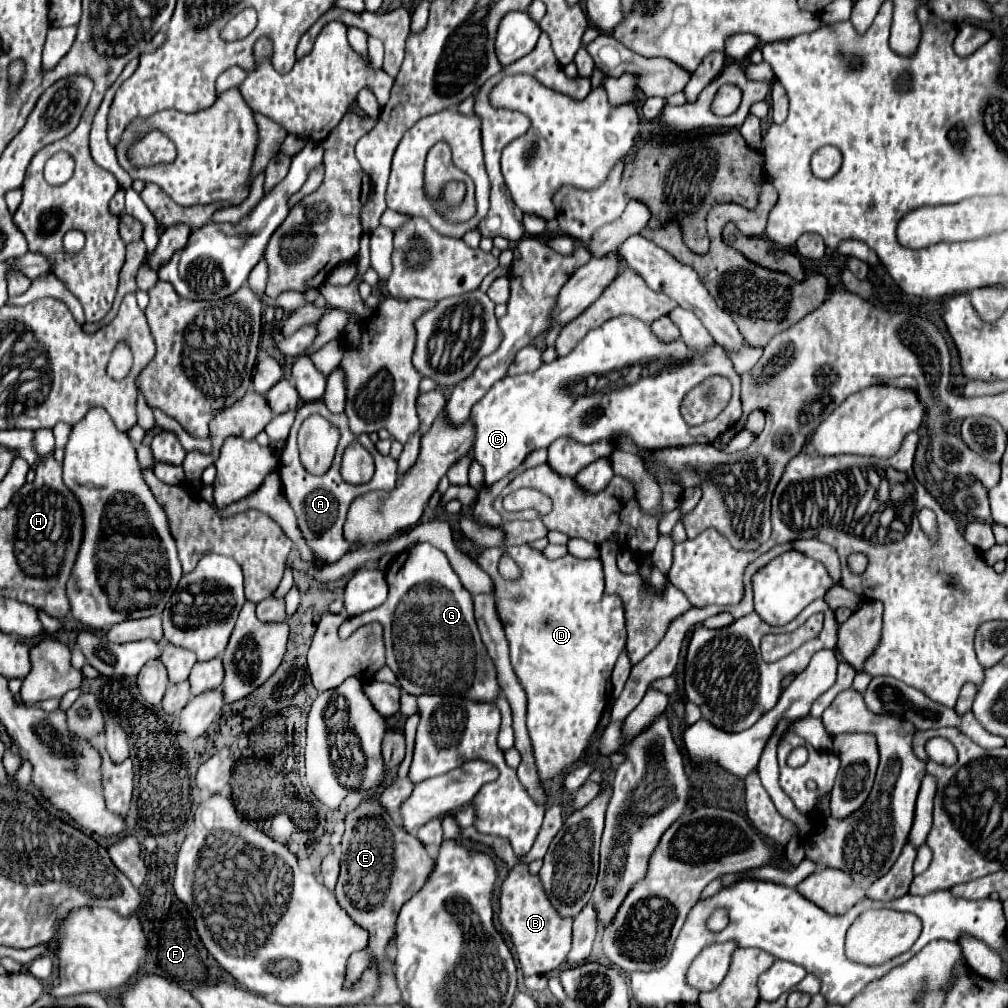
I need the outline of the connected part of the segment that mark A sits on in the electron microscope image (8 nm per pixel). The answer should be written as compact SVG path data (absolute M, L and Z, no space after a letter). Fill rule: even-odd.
M317 400L317 402L305 402L297 408L297 416L295 416L295 424L289 432L289 438L287 438L287 444L285 444L285 450L283 450L283 456L281 456L281 468L279 468L279 476L281 476L281 484L283 484L283 494L287 496L287 500L291 502L295 514L297 514L297 522L299 522L299 528L303 532L303 536L307 538L307 544L311 546L311 550L325 558L329 564L331 562L337 562L339 558L343 558L345 554L349 552L355 552L355 550L361 550L363 544L361 542L349 542L343 534L343 524L345 524L345 516L347 516L347 510L351 506L351 502L361 496L361 494L367 494L367 492L373 492L373 490L393 490L395 486L395 480L397 480L397 462L391 458L391 456L381 456L375 448L375 444L369 440L367 434L361 434L361 436L355 436L349 426L347 426L347 416L345 414L333 414L327 410L327 406ZM311 414L321 414L323 418L327 418L329 422L333 422L339 430L341 430L341 440L339 440L339 446L337 446L337 454L335 454L335 460L333 460L333 466L321 474L321 476L315 476L315 474L309 474L305 470L305 466L301 464L299 460L299 450L297 450L297 430L301 426L301 422L311 416ZM353 440L359 440L369 452L371 456L375 458L375 476L371 478L369 484L361 484L361 486L353 486L353 484L347 484L341 474L339 474L339 466L341 466L341 456L343 456L343 450L353 442Z

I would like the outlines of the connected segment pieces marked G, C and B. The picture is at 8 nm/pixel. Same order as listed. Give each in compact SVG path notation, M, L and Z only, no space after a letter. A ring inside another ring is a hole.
M417 544L393 556L387 566L389 598L375 610L347 618L339 634L349 638L357 624L377 620L385 630L387 666L395 672L401 688L409 694L457 694L473 702L495 702L501 694L495 666L485 660L485 644L473 618L471 594L463 588L447 556L431 546Z
M623 314L605 322L601 328L589 332L577 344L577 348L573 348L571 354L555 358L553 362L541 366L535 372L505 376L499 382L495 382L493 388L471 410L471 420L477 430L473 452L475 460L485 468L485 484L489 486L501 480L511 470L515 470L529 452L537 448L547 448L559 436L569 436L577 442L591 444L603 438L615 438L619 432L627 432L645 450L659 450L665 446L687 446L697 442L711 444L725 430L735 426L741 414L741 376L733 370L733 364L729 362L729 356L721 346L713 346L713 350L705 354L705 362L701 362L701 358L693 358L693 354L689 354L689 346L685 346L681 338L673 342L661 342L653 334L649 324L629 314ZM711 374L723 374L733 382L731 402L713 422L689 426L685 424L679 412L679 404L695 384L709 378ZM627 386L637 386L633 394L635 400L631 400L631 394L627 394Z
M519 862L511 868L509 876L505 878L503 886L501 886L501 912L499 912L499 920L503 924L503 930L509 932L517 956L519 956L519 964L523 968L525 976L533 976L533 974L547 974L551 970L557 970L559 966L565 964L565 958L571 950L571 922L573 918L561 918L561 914L557 914L557 910L553 910L553 904L549 902L543 886L541 886L541 878L537 874L529 872L529 866Z

